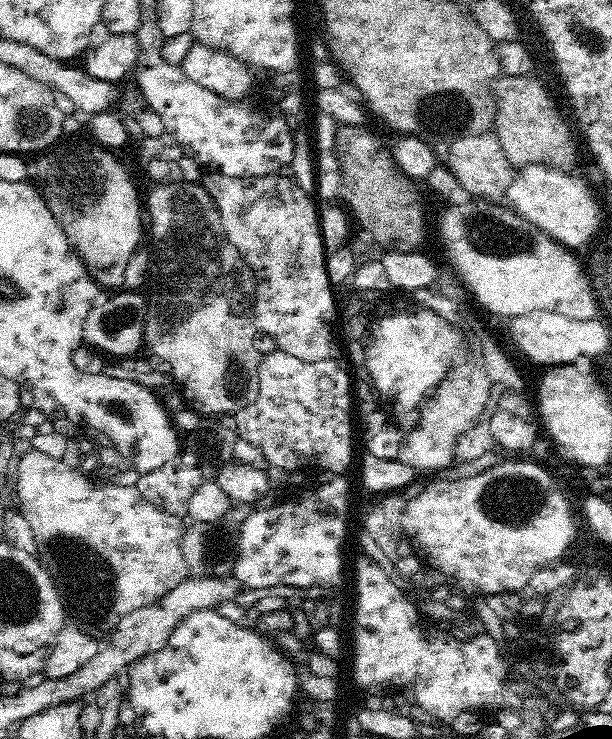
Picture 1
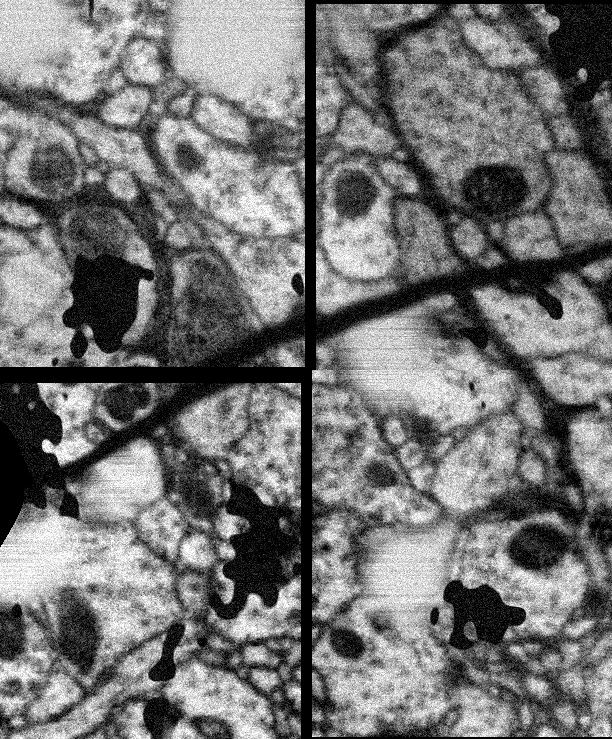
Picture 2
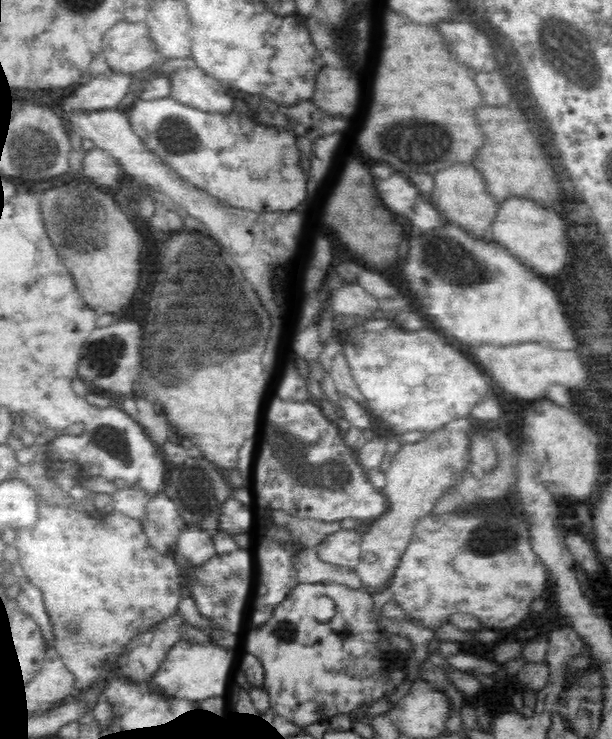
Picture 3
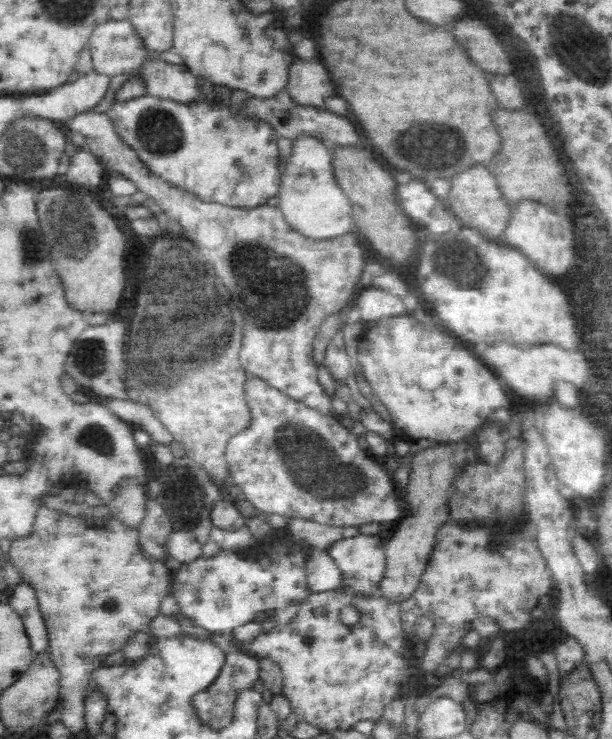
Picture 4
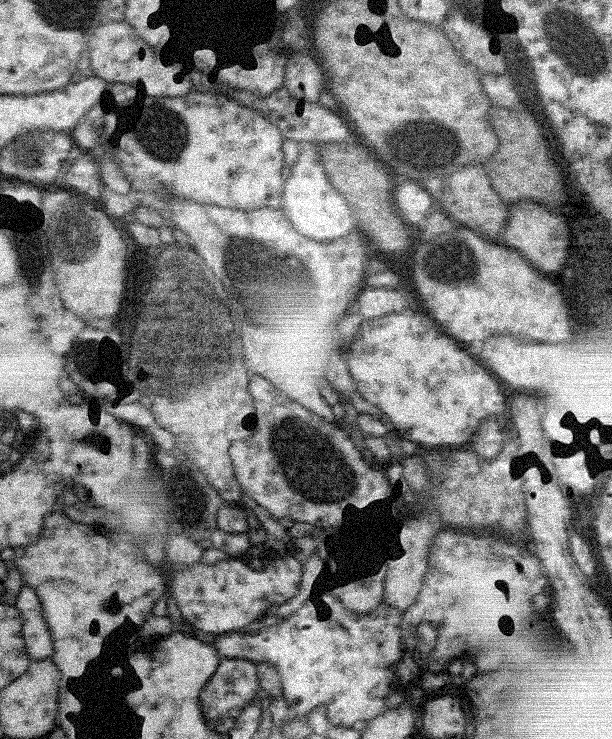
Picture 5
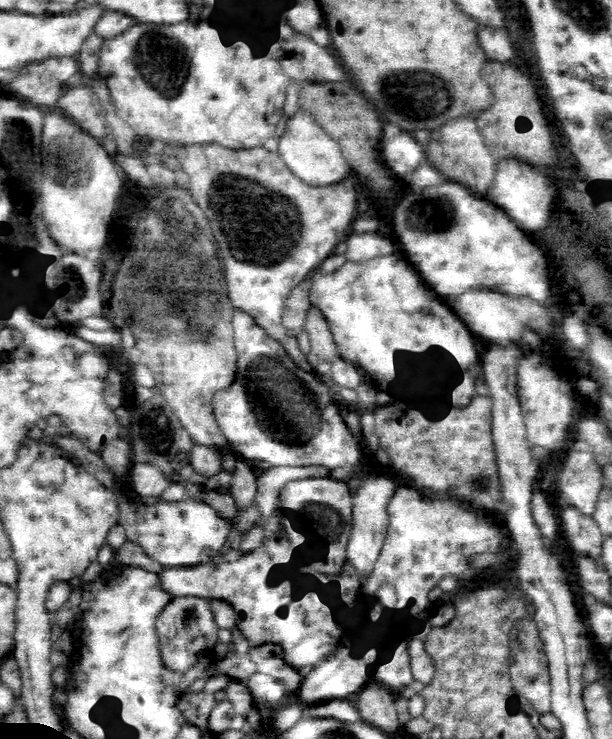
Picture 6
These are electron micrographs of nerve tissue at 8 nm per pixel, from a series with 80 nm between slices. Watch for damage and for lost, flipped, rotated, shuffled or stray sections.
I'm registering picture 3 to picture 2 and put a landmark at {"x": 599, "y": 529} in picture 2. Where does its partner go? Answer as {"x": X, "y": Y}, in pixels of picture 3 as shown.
{"x": 560, "y": 519}

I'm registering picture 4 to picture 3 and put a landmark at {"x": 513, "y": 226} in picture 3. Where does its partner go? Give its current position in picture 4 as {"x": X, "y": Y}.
{"x": 529, "y": 229}

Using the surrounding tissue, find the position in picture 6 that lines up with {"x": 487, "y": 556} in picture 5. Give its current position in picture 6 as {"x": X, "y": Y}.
{"x": 452, "y": 510}

